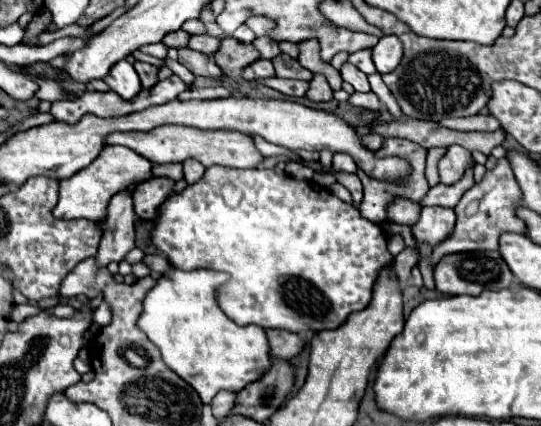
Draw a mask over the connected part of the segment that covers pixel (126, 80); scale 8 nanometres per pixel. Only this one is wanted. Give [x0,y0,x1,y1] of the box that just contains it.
[104,61,142,101]

